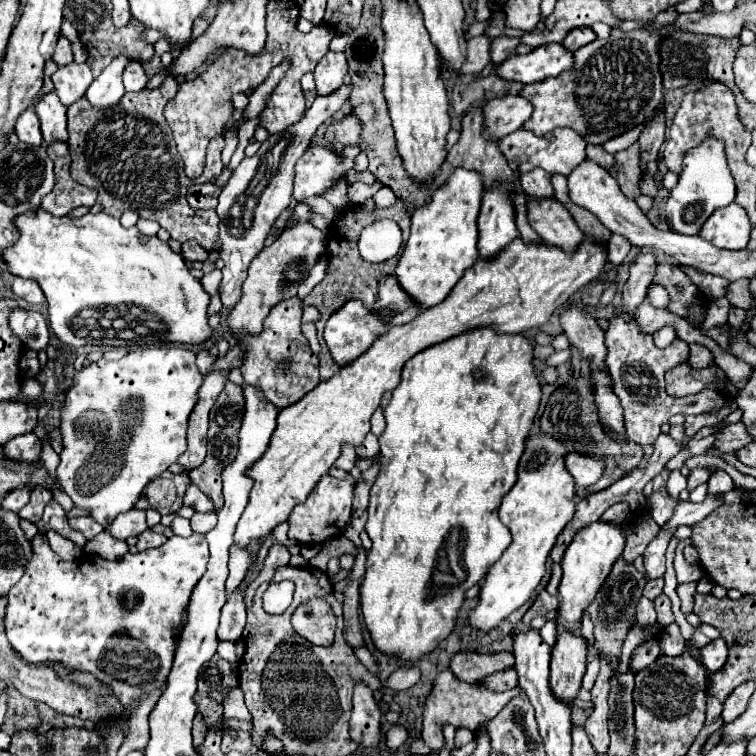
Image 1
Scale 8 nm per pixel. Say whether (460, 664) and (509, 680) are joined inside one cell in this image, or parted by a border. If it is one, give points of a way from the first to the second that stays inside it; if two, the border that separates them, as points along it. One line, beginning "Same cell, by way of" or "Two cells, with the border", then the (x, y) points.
Two cells, with the border (480, 684), (483, 679), (486, 679), (488, 676), (491, 676), (496, 672), (501, 672), (504, 670), (510, 670), (510, 668), (514, 668)

